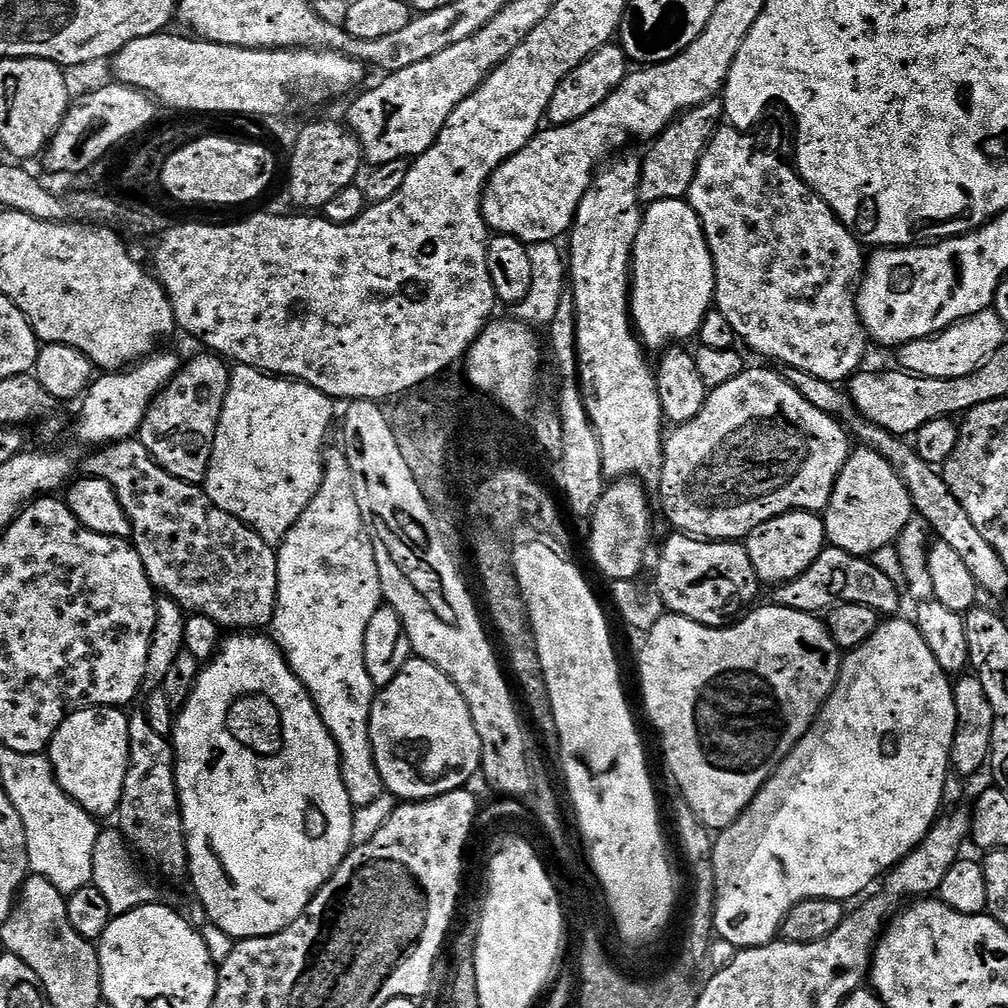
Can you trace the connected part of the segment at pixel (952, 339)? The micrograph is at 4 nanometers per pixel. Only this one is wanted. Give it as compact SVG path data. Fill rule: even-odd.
M995 310L980 312L969 320L960 320L951 324L944 332L936 336L927 336L909 344L901 344L899 367L913 376L929 376L930 378L962 378L966 374L974 374L992 355L1006 342L1006 325L998 318Z

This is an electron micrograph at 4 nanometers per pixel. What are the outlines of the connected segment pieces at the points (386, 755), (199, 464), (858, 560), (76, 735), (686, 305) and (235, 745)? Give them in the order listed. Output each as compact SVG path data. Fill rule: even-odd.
M419 658L408 660L406 666L398 670L398 678L373 695L368 725L378 774L382 774L385 789L397 801L433 800L435 796L464 788L468 779L480 771L482 738L478 738L478 730L474 730L470 706L466 706L466 698L462 698L458 686L430 662Z
M215 354L204 355L208 356L196 356L189 364L187 361L176 373L175 378L165 388L160 389L160 393L152 399L152 405L149 406L138 433L142 446L146 446L146 450L156 459L157 464L162 465L171 476L185 480L188 484L199 485L203 485L204 475L210 466L210 454L214 446L222 406L226 402L230 375L229 365L221 357Z
M825 547L824 552L818 554L814 566L806 570L806 574L771 589L771 603L813 614L831 610L838 604L857 604L870 606L885 617L895 617L899 613L896 611L900 608L901 589L898 584L896 589L895 582L878 565L871 564L872 562L871 559L855 556L841 548Z
M81 706L61 722L46 749L62 790L82 810L103 818L117 811L128 769L128 716L116 706Z
M687 199L663 200L643 209L636 245L632 251L632 290L630 311L634 331L645 349L664 350L673 342L688 342L699 333L704 315L713 307L716 294L714 262L700 225L698 214Z
M232 634L232 636L223 641L220 645L219 652L207 661L200 669L200 677L196 680L192 693L190 694L184 707L175 713L174 723L172 725L172 735L170 743L174 753L176 762L176 793L180 795L180 813L184 819L184 831L188 837L188 876L192 880L192 888L196 891L196 896L200 899L200 904L204 907L204 912L208 915L207 919L213 924L217 924L226 935L232 937L233 941L249 940L250 938L258 938L259 936L273 936L276 932L280 932L286 926L290 926L295 922L306 910L309 902L316 897L316 892L322 885L336 873L336 868L348 856L352 843L352 813L354 806L350 802L350 794L346 794L346 786L342 778L342 770L340 769L340 751L334 742L332 735L326 730L326 726L322 722L322 718L318 714L316 704L312 700L312 696L302 686L302 682L294 674L294 670L288 665L283 654L280 652L279 646L275 640L264 634Z

